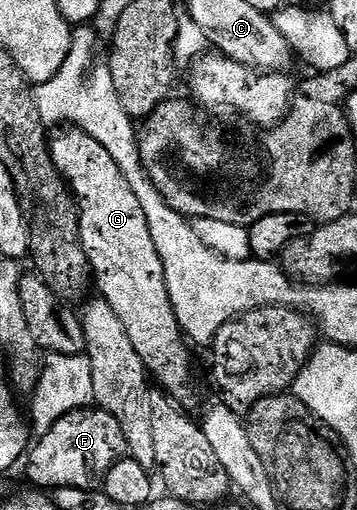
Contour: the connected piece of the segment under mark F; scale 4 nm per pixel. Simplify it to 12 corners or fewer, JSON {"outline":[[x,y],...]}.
{"outline":[[89,405],[31,444],[28,479],[94,491],[127,455],[118,417]]}

